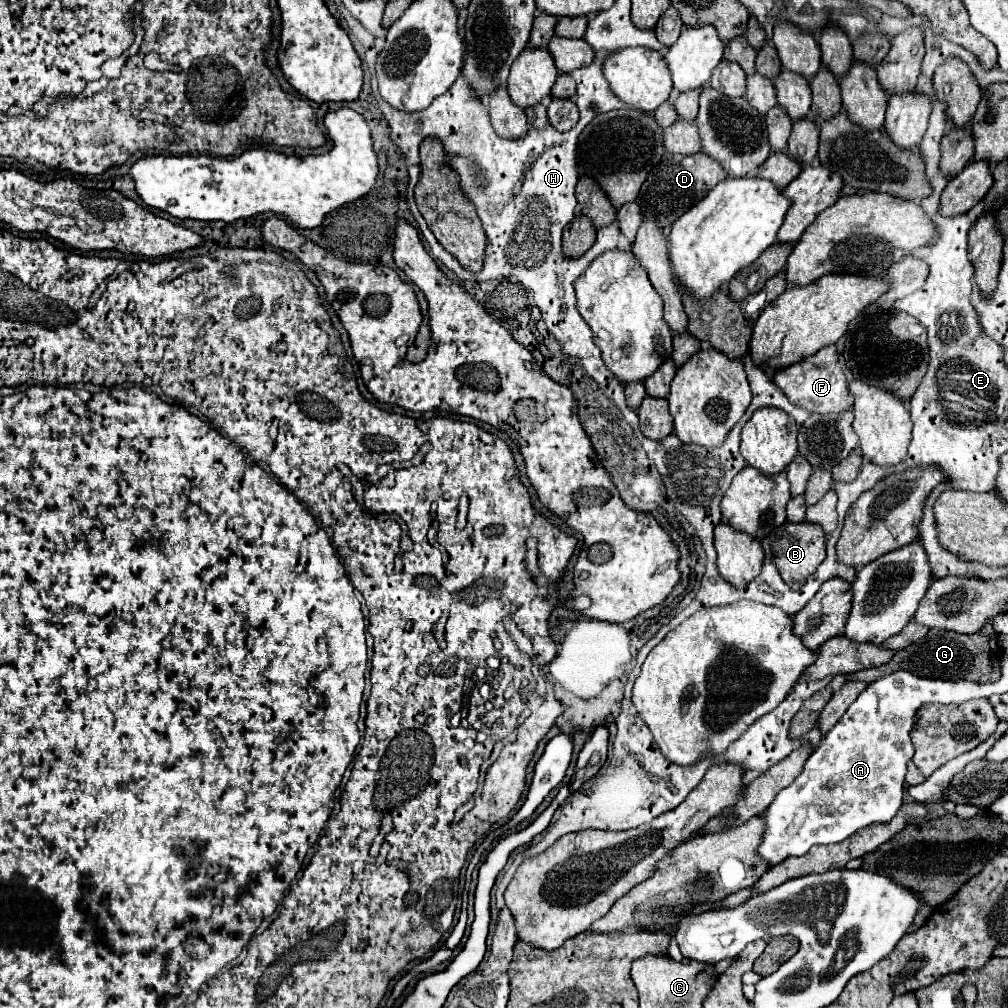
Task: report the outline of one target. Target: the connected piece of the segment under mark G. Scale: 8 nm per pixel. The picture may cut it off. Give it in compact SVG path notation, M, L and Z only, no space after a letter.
M987 624L985 628L981 628L977 634L965 636L965 634L957 634L957 632L947 632L947 630L929 630L927 636L899 652L895 652L895 656L879 666L879 668L869 668L869 670L861 670L855 674L845 676L847 682L875 682L883 676L889 676L897 670L905 670L911 674L917 674L921 678L941 678L941 680L971 680L971 682L997 682L1001 678L999 672L999 660L1001 660L1001 650L999 650L999 638L995 634L995 630L991 628L991 624Z

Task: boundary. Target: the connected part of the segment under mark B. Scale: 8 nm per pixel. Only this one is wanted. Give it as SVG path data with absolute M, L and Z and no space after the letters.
M785 522L783 526L775 528L769 536L765 536L761 540L761 546L765 550L767 560L771 560L777 566L777 570L781 572L781 578L793 590L801 588L807 576L813 574L825 558L825 534L819 524L809 524L809 522L799 522L799 524Z

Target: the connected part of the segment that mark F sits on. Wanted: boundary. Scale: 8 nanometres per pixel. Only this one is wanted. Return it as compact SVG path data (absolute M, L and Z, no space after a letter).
M827 346L821 348L817 354L781 370L775 374L775 382L777 386L785 392L785 396L791 400L791 404L805 408L809 412L817 412L817 414L839 414L839 412L847 412L853 406L853 398L847 390L845 384L845 374L837 362L839 354L835 346Z

